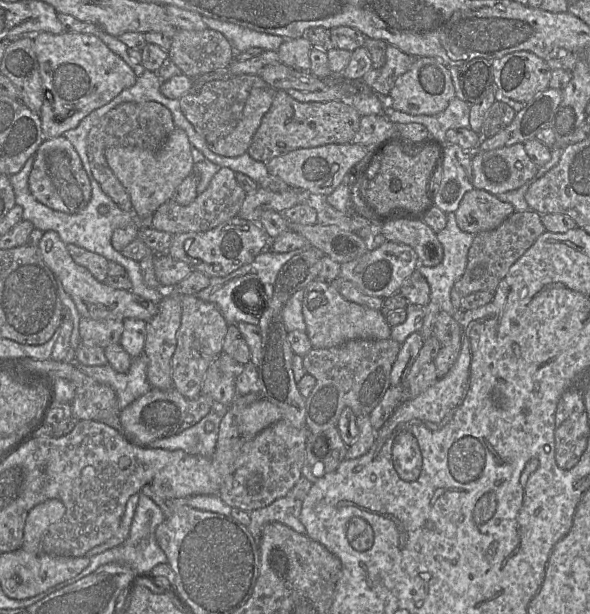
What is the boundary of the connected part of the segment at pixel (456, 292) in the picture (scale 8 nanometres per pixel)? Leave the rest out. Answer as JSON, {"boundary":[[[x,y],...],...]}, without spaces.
{"boundary":[[[530,210],[515,211],[497,228],[476,234],[468,252],[466,270],[451,290],[451,302],[454,308],[462,313],[462,300],[471,293],[478,291],[495,292],[512,265],[545,231],[547,230],[541,221],[541,215],[535,210]]]}

